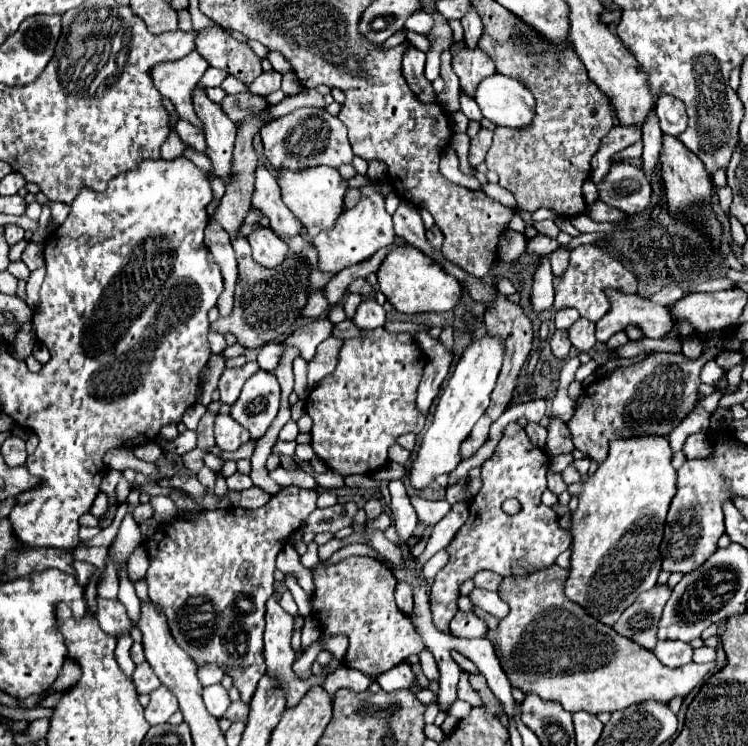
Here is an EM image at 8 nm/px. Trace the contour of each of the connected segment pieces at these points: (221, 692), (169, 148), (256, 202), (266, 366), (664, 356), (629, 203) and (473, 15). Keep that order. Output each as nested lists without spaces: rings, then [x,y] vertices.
[[[221,684],[207,686],[203,690],[203,700],[205,700],[205,706],[207,706],[209,714],[213,714],[215,718],[221,718],[225,714],[225,710],[229,708],[229,704],[231,704],[229,694]]]
[[[171,128],[169,138],[167,138],[167,140],[163,142],[163,146],[161,146],[161,158],[165,158],[165,160],[179,158],[179,156],[183,156],[183,150],[185,150],[185,144],[181,142],[177,130]]]
[[[257,164],[255,168],[255,190],[251,204],[271,220],[271,228],[277,236],[299,234],[301,222],[297,222],[297,218],[293,218],[293,212],[281,202],[275,176],[263,164]]]
[[[269,342],[269,344],[261,346],[259,356],[257,356],[257,364],[259,364],[261,370],[265,370],[265,372],[273,372],[275,366],[277,366],[279,356],[281,356],[281,344]]]
[[[713,338],[713,342],[705,342],[703,356],[697,360],[689,360],[683,354],[655,352],[643,362],[617,368],[585,386],[577,398],[575,414],[567,422],[575,448],[601,464],[607,458],[609,438],[669,436],[695,408],[697,390],[701,384],[699,370],[707,360],[715,358],[721,348],[723,340]]]
[[[619,162],[611,166],[605,182],[597,186],[599,198],[609,206],[615,206],[629,216],[641,214],[651,204],[651,184],[639,166]]]
[[[469,4],[471,10],[461,18],[461,24],[465,28],[465,44],[467,46],[475,46],[479,36],[481,36],[481,30],[483,30],[483,24],[481,24],[481,18],[477,14],[477,8],[473,4]]]

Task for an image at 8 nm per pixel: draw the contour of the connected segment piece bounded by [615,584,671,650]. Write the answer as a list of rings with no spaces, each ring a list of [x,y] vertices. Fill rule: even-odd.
[[[659,584],[653,590],[641,594],[633,606],[629,606],[621,618],[615,622],[615,630],[637,644],[653,650],[657,642],[657,626],[665,608],[665,602],[671,596],[667,584]]]

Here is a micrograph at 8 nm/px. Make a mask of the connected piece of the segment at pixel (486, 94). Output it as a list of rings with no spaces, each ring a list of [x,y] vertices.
[[[493,74],[477,86],[475,100],[485,118],[497,126],[521,128],[533,118],[535,98],[533,94],[515,78]]]

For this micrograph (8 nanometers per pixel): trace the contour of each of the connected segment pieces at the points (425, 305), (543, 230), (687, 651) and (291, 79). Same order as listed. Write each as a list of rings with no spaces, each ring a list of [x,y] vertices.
[[[409,244],[391,250],[381,268],[377,270],[377,276],[379,276],[379,290],[399,312],[405,314],[453,310],[463,294],[463,286],[457,278],[447,274],[437,260],[429,258],[427,254]]]
[[[548,219],[541,222],[533,223],[537,231],[541,234],[545,234],[551,238],[556,238],[559,233],[559,228],[555,224],[554,220]]]
[[[659,640],[653,652],[665,666],[671,668],[689,664],[693,658],[693,648],[681,640]]]
[[[288,72],[283,74],[282,76],[282,83],[281,83],[281,90],[289,96],[296,95],[300,93],[304,89],[301,82],[298,80],[297,76],[292,73]]]

